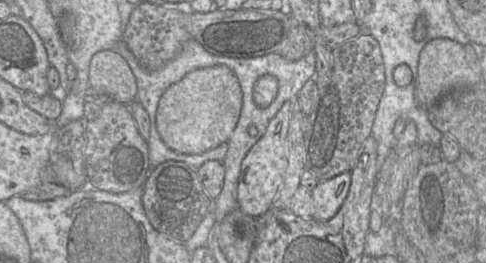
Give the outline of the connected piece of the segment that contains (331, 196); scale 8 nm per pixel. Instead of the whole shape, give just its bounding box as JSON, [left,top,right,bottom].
[311,173,351,221]

